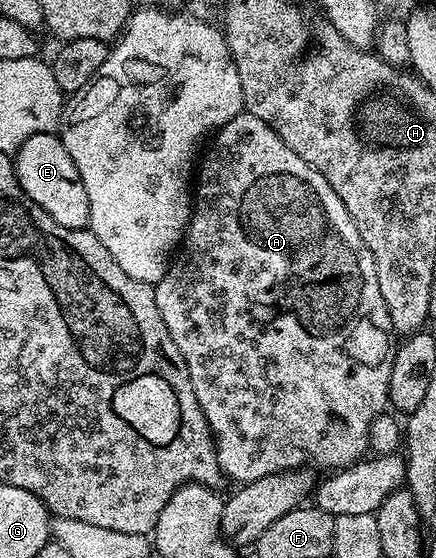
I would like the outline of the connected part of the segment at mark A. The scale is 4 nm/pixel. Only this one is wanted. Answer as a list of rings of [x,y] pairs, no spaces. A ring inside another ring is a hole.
[[[246,110],[239,112],[237,118],[214,133],[210,144],[207,157],[205,152],[197,168],[191,220],[187,223],[181,247],[154,289],[157,310],[161,310],[165,330],[169,330],[169,338],[173,338],[177,350],[181,350],[181,358],[185,358],[201,414],[205,414],[211,427],[219,465],[226,477],[236,480],[235,484],[239,486],[278,472],[291,472],[294,468],[350,468],[368,455],[369,426],[373,426],[373,418],[388,407],[389,374],[397,347],[396,341],[391,341],[393,329],[389,306],[385,306],[381,286],[377,286],[373,254],[369,246],[365,246],[365,238],[361,238],[349,210],[345,210],[345,202],[337,198],[337,190],[333,190],[333,186],[329,186],[329,182],[325,182],[322,174],[309,166],[305,158],[297,158],[297,154],[293,154],[293,150],[289,150],[279,135],[261,122],[261,118]]]

